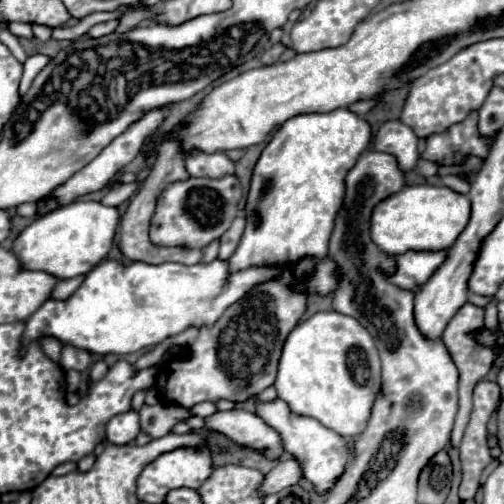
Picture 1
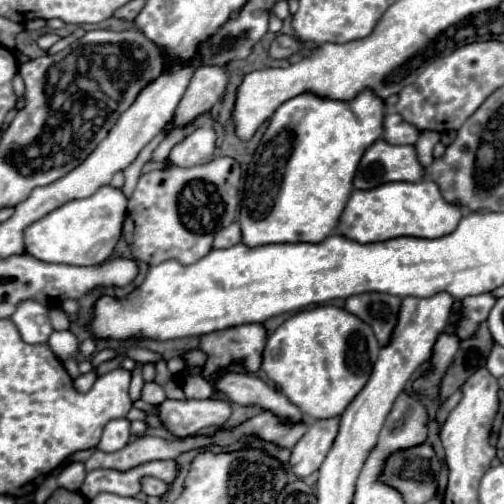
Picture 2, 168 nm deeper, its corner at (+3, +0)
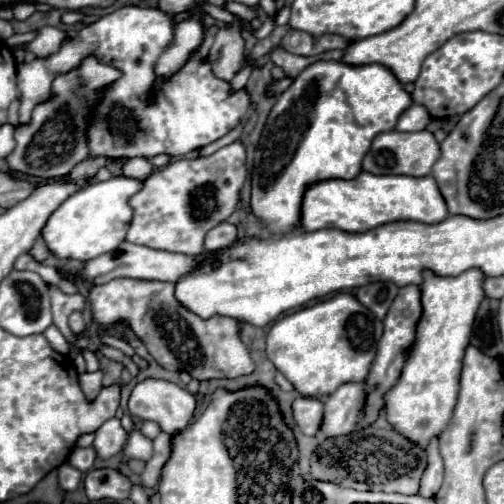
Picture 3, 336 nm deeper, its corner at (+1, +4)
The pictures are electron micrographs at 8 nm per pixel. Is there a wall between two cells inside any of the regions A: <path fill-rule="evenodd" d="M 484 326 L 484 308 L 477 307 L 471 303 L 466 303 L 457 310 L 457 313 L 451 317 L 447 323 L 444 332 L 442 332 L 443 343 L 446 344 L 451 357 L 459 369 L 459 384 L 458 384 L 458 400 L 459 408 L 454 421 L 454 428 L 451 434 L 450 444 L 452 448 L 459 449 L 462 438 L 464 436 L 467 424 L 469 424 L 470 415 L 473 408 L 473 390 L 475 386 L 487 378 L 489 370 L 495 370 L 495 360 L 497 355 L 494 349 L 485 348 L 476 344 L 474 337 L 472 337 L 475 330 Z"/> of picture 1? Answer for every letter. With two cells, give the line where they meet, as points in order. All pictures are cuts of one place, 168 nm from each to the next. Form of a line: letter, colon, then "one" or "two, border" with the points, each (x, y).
A: one

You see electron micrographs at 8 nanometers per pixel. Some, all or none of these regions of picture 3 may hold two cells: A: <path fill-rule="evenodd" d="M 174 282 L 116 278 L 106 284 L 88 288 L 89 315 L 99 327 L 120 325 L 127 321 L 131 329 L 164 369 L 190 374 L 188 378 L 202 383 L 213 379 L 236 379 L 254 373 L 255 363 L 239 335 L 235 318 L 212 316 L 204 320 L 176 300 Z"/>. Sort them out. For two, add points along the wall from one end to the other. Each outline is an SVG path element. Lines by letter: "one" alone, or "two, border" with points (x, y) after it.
A: one

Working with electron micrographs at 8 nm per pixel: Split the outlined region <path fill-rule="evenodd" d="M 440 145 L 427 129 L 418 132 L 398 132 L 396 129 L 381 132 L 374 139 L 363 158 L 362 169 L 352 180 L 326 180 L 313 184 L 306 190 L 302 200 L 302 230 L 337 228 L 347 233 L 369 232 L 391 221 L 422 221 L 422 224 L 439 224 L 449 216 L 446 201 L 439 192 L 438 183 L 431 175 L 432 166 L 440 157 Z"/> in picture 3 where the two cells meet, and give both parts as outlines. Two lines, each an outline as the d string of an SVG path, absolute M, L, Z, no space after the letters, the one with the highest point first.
M396 129L381 132L374 139L363 158L362 169L375 175L406 175L422 177L431 175L432 166L440 157L440 145L427 129L418 132L398 132Z
M363 171L352 180L317 182L306 190L302 200L302 230L306 232L337 228L347 233L364 233L391 221L439 224L448 216L446 201L432 175L375 175Z

